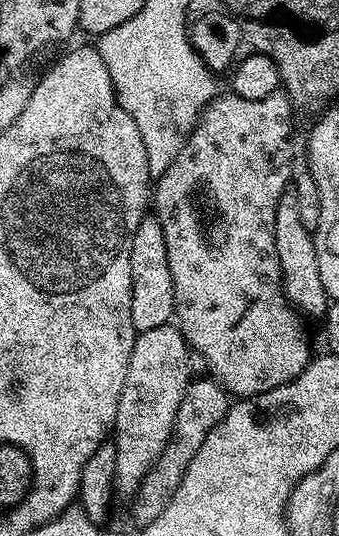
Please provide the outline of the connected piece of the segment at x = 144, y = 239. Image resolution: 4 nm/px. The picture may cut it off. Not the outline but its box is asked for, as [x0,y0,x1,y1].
[127,213,175,332]

